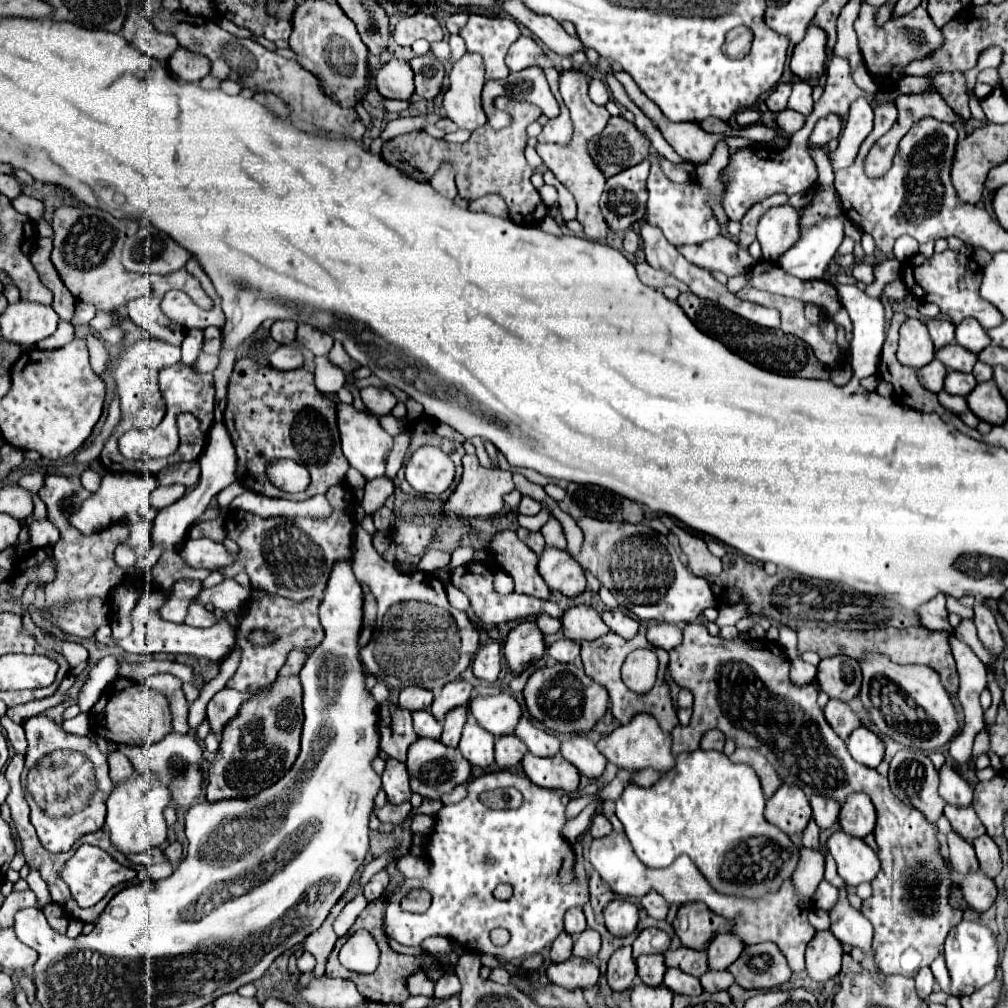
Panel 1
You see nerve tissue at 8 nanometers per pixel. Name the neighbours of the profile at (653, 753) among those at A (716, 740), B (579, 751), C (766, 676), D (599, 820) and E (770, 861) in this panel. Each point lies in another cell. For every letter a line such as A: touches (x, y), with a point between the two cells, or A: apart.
A: apart
B: touches (600, 751)
C: touches (670, 746)
D: apart
E: touches (673, 767)

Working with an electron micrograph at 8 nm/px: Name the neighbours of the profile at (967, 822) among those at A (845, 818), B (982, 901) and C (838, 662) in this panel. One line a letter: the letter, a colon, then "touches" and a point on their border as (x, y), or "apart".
A: apart
B: apart
C: apart

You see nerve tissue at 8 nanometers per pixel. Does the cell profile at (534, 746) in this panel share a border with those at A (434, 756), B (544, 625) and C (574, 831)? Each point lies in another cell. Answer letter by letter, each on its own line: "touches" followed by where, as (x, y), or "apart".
A: apart
B: apart
C: apart

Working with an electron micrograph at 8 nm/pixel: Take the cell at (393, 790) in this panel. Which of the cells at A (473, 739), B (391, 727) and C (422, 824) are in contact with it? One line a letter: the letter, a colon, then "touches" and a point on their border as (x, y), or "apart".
A: apart
B: touches (397, 759)
C: apart

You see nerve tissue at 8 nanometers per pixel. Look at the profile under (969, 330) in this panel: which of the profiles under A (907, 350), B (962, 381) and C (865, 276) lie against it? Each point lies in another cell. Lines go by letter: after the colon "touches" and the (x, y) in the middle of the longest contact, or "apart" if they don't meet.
A: apart
B: apart
C: apart

